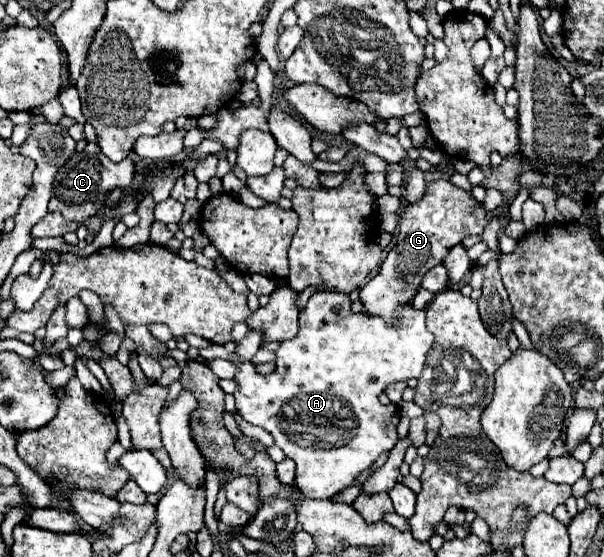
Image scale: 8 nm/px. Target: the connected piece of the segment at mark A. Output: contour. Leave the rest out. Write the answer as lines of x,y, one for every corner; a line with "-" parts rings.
320,291
320,293
314,293
314,295
308,299
306,307
300,311
300,331
298,331
298,335
292,337
292,339
280,341
280,347
276,349
276,369
274,369
270,375
260,375
260,373
256,371
256,365
254,365
252,361
244,361
244,359
240,359
236,353
226,351
224,345
216,345
216,343
214,343
214,345
210,345
210,347
206,347
206,349
200,349
200,355
206,357
206,359
216,359
216,357
228,359
228,361
232,361
232,363
238,367
234,379
238,381
240,391
234,393
234,397
236,397
236,409
238,409
238,413
242,415
242,419
248,421
248,423
252,423
252,425
258,425
258,427
266,429
266,431
274,437
276,445
284,451
284,455
290,457
290,459
296,463
296,487
302,491
302,495
306,495
306,497
310,497
310,499
332,499
336,493
340,493
342,489
350,487
350,485
358,479
358,475
360,475
362,471
370,469
370,467
378,461
378,457
380,457
384,451
390,451
390,449
398,443
396,427
398,427
400,411
398,411
396,405
382,405
382,403
378,401
378,395
384,391
384,387
386,387
388,383
416,379
416,377
422,373
426,353
428,353
428,349
432,347
432,343
434,343
432,333
430,333
430,331
426,329
426,325
424,325
424,317
426,317
424,309
414,309
412,305
398,305
398,307
396,307
396,325
392,327
392,325
388,325
382,317
372,317
372,315
364,315
364,313
352,313
352,301
350,301
350,297
348,297
346,293
328,293
328,291

